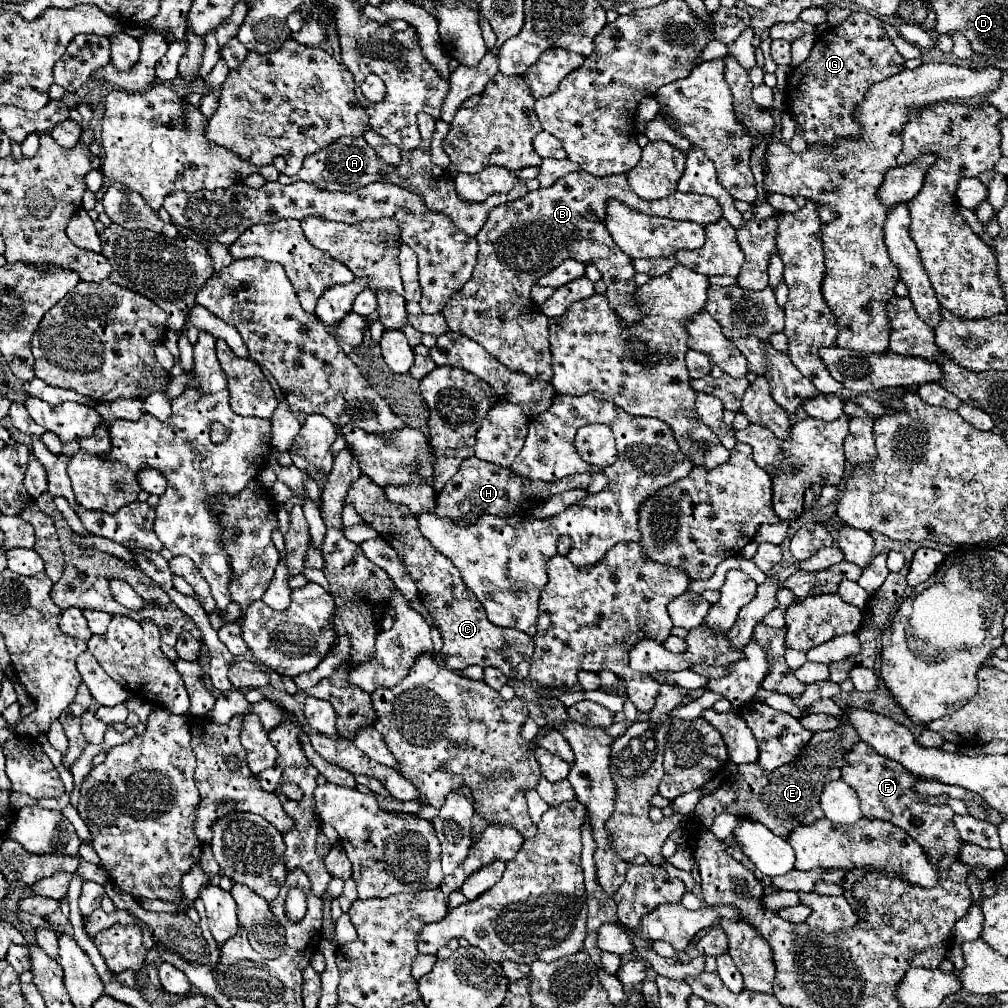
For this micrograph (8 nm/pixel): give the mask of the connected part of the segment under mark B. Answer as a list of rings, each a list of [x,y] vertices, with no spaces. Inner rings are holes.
[[[583,170],[573,172],[549,188],[527,192],[523,198],[491,210],[485,226],[475,236],[479,242],[479,254],[473,276],[447,300],[441,312],[449,328],[479,342],[507,368],[521,370],[537,380],[551,380],[549,324],[545,324],[547,318],[541,308],[537,308],[529,298],[529,290],[541,274],[553,270],[567,258],[597,266],[607,284],[605,296],[609,306],[615,308],[621,318],[621,328],[639,324],[643,312],[635,300],[637,284],[633,282],[633,262],[617,248],[605,228],[605,212],[611,198],[617,198],[643,214],[667,216],[673,220],[711,224],[723,218],[721,206],[711,196],[675,192],[661,200],[643,200],[629,188],[625,174],[595,178]]]

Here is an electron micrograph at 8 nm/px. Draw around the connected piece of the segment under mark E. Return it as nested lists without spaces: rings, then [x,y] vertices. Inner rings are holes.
[[[843,720],[837,730],[825,730],[825,732],[813,734],[809,744],[801,750],[801,754],[793,762],[789,762],[773,772],[765,772],[757,762],[741,764],[739,772],[729,776],[727,780],[723,780],[723,784],[717,792],[707,794],[699,800],[699,804],[695,808],[695,817],[700,820],[702,826],[709,828],[709,821],[712,821],[717,815],[733,814],[739,818],[759,820],[763,826],[773,830],[775,836],[787,838],[793,828],[815,824],[815,820],[825,816],[819,806],[821,788],[825,788],[825,784],[841,778],[841,768],[845,764],[845,756],[859,742],[861,742],[861,738],[857,736],[857,730],[853,728],[853,724]]]

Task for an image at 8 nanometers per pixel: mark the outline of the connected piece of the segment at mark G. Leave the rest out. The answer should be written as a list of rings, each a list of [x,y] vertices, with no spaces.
[[[853,12],[843,24],[827,28],[815,38],[805,62],[795,66],[787,78],[785,100],[809,148],[831,150],[841,138],[861,138],[855,108],[865,100],[869,86],[905,70],[905,58],[883,30],[883,22],[867,12]]]

